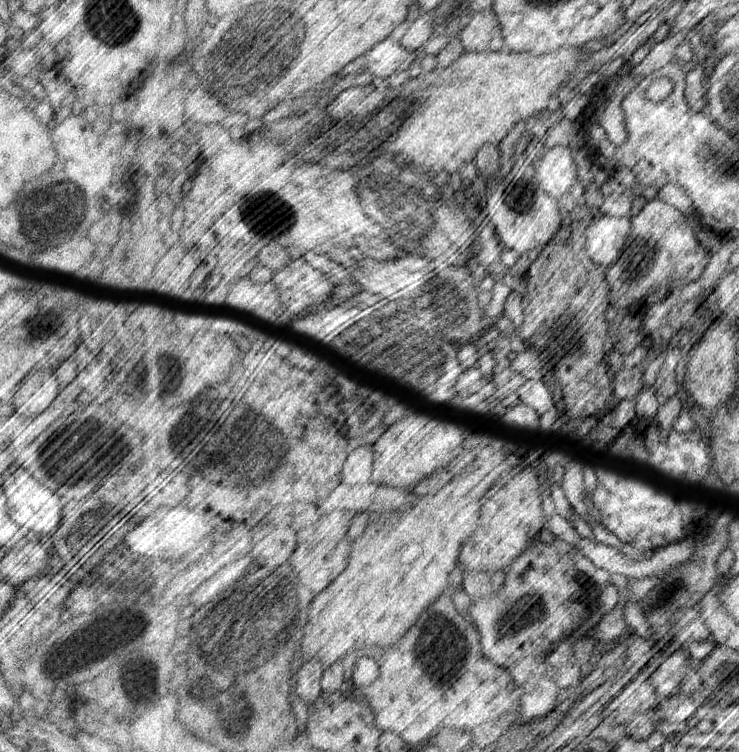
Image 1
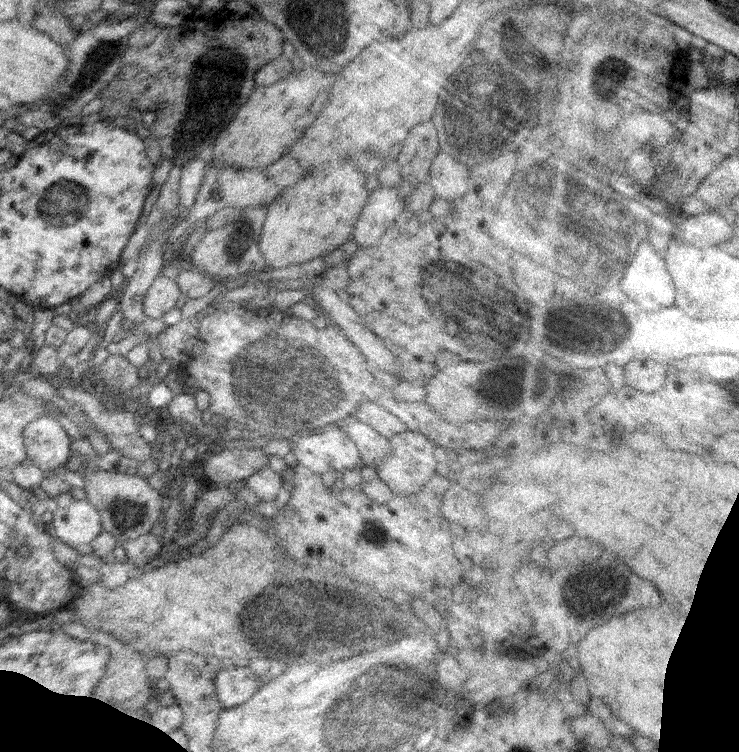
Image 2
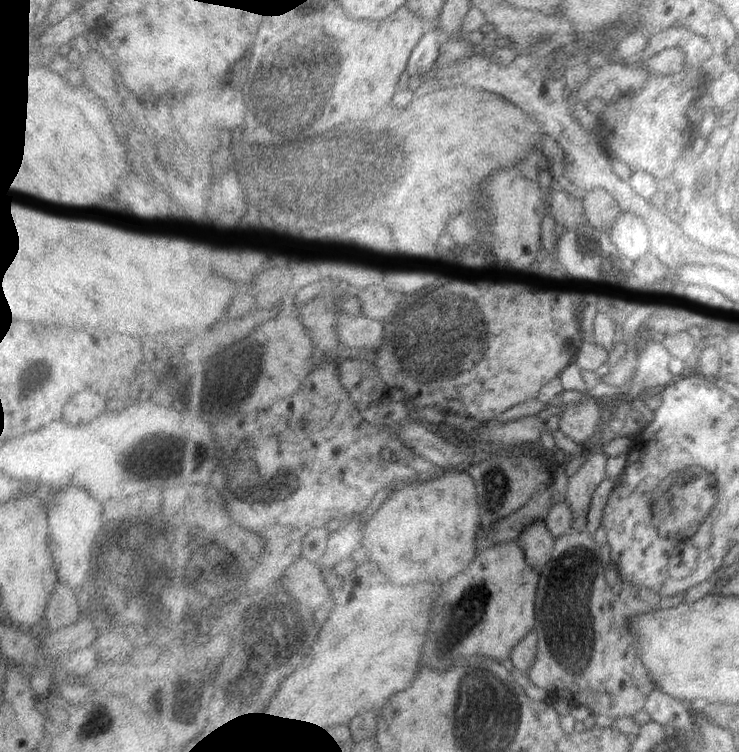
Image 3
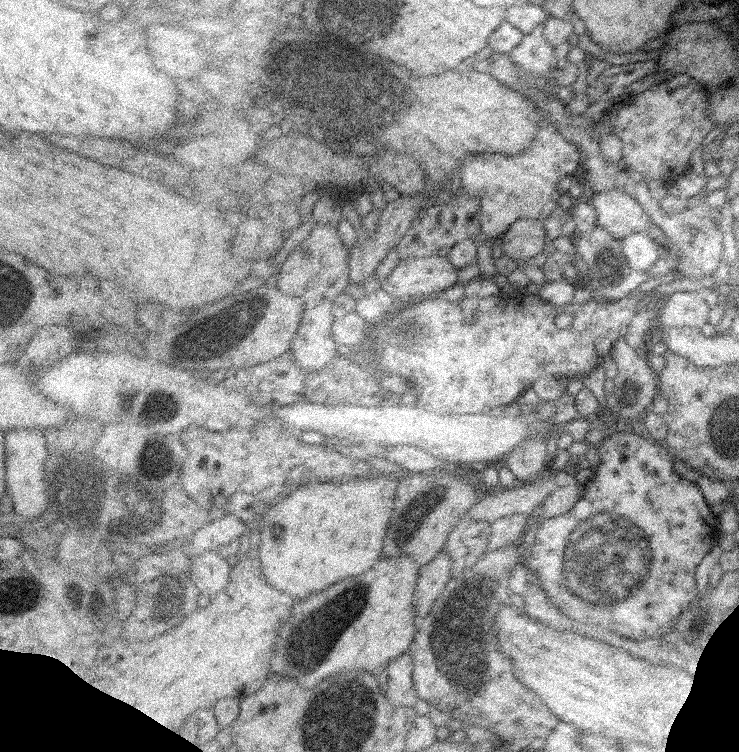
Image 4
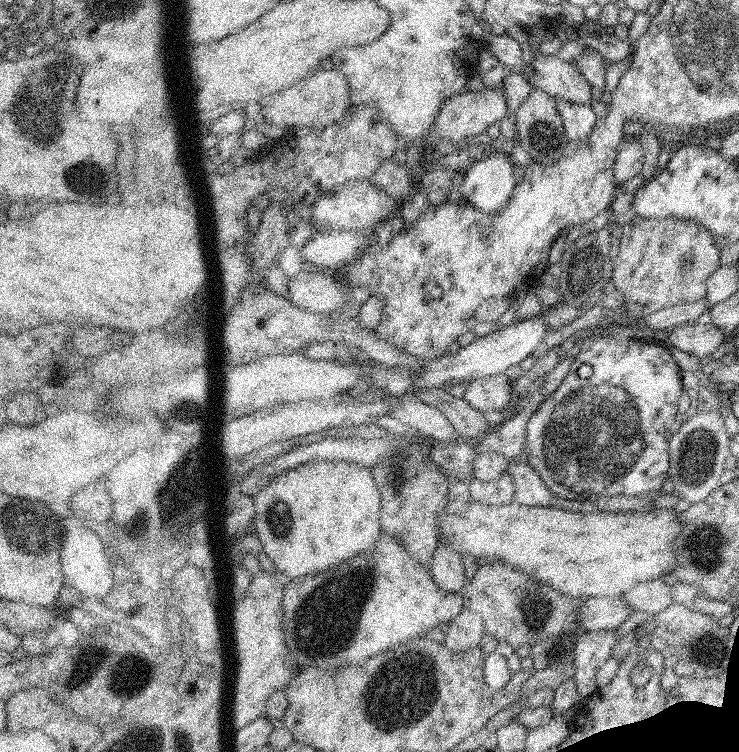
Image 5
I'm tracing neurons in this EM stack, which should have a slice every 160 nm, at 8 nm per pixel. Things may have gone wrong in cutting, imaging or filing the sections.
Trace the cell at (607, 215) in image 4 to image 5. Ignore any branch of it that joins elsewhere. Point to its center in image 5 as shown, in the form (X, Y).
(557, 78)

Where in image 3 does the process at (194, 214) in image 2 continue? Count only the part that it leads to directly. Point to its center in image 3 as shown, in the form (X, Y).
(538, 543)

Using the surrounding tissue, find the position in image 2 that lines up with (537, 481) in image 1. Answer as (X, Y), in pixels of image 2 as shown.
(194, 184)

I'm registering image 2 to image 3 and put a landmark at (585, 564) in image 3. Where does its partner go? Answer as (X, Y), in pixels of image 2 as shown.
(172, 147)

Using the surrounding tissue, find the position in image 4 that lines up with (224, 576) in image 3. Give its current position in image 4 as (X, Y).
(144, 516)

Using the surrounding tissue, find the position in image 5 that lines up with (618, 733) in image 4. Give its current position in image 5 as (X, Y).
(652, 587)

